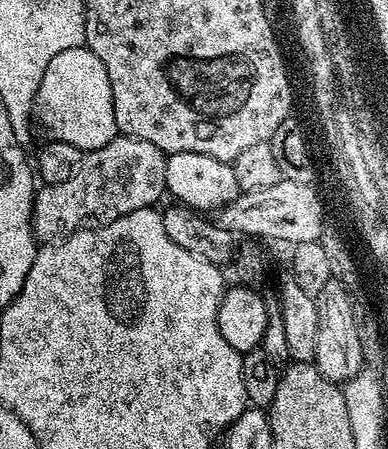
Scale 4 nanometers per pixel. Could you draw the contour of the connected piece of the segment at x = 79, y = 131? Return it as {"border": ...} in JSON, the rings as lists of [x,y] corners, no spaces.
{"border":[[[84,46],[55,54],[47,70],[43,70],[31,116],[35,124],[37,120],[38,126],[46,132],[44,135],[48,139],[71,142],[71,146],[83,154],[107,146],[107,142],[119,135],[107,66],[103,66],[93,51]]]}

